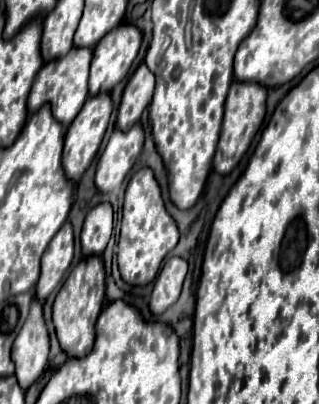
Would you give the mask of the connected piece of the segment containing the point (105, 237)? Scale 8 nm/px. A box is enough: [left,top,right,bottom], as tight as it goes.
[81,203,113,255]

